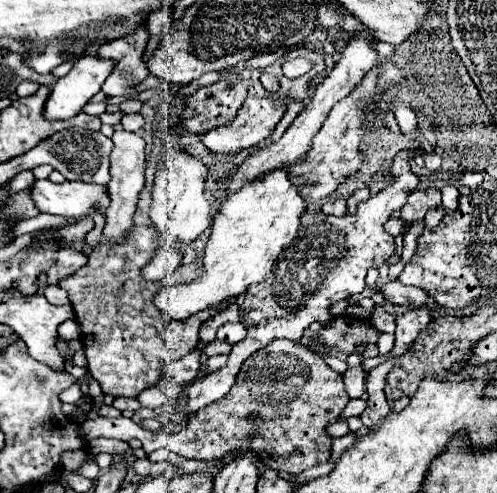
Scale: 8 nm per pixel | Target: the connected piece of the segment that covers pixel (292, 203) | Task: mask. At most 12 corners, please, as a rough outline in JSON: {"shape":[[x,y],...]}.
{"shape":[[285,168],[217,208],[205,276],[155,304],[185,320],[271,272],[307,204]]}

